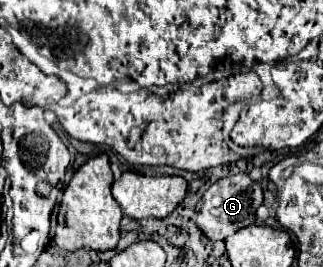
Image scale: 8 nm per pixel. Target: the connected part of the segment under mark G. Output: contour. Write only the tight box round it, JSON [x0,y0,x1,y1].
[195,172,263,240]

